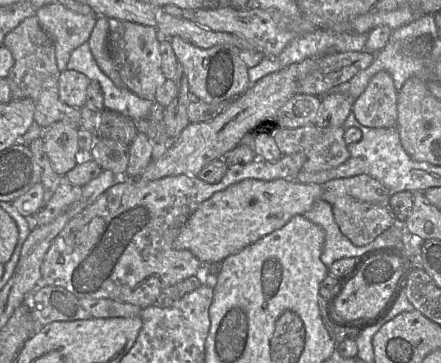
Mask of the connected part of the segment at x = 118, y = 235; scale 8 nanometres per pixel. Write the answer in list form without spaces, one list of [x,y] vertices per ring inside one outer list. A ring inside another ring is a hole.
[[[305,152],[283,155],[277,161],[265,161],[256,156],[251,163],[228,167],[223,179],[216,184],[202,181],[198,176],[187,175],[168,176],[153,181],[127,179],[124,176],[91,205],[72,217],[52,241],[41,265],[39,286],[60,286],[77,298],[111,299],[144,309],[155,303],[163,289],[196,276],[202,266],[202,262],[193,253],[176,249],[173,245],[181,228],[202,202],[216,192],[246,179],[263,181],[295,179],[295,176],[302,171],[306,159]],[[95,217],[103,218],[104,227],[94,242],[85,241],[90,231],[89,222]]]

